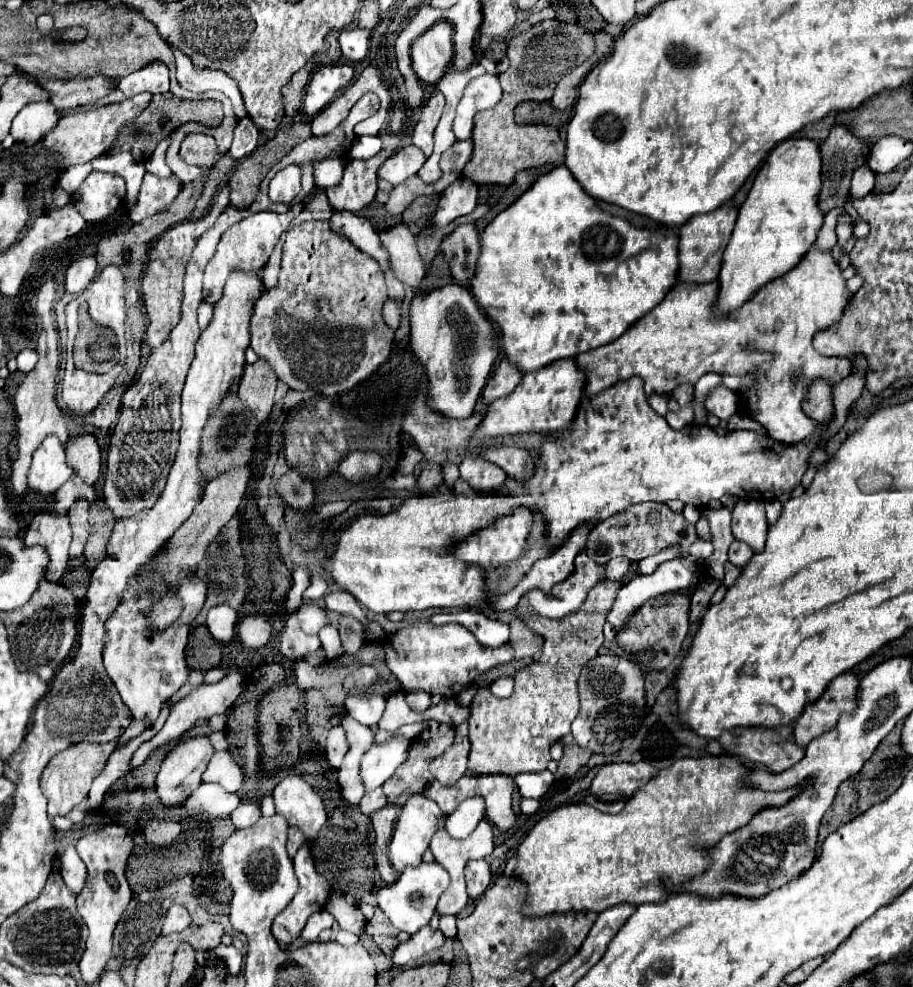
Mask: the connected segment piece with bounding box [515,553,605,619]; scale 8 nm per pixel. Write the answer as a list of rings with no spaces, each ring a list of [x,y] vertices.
[[[579,553],[571,577],[557,583],[551,589],[549,597],[543,591],[533,589],[519,601],[515,611],[519,617],[525,611],[535,611],[537,615],[559,619],[563,615],[577,611],[583,605],[589,589],[593,589],[599,581],[605,581],[605,567],[593,563],[587,555]]]

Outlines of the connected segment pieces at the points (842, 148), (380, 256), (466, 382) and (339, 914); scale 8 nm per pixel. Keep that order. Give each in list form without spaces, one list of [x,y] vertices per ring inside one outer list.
[[[835,125],[829,133],[829,137],[821,143],[821,155],[823,155],[823,189],[821,189],[821,209],[823,213],[829,213],[833,207],[843,207],[845,199],[849,195],[851,187],[851,175],[857,167],[861,167],[869,155],[869,143],[855,137],[845,125]]]
[[[333,211],[333,217],[329,219],[331,229],[345,235],[349,241],[353,241],[353,245],[357,245],[357,249],[361,249],[363,253],[371,255],[375,261],[379,261],[381,271],[389,271],[389,253],[385,251],[385,247],[379,241],[377,231],[371,227],[371,223],[367,219],[361,219],[349,211]]]
[[[449,283],[433,291],[415,291],[409,309],[411,349],[427,371],[427,405],[431,411],[451,417],[467,419],[475,411],[475,403],[493,371],[501,353],[497,329],[485,317],[469,289]]]
[[[331,891],[325,909],[337,919],[339,927],[351,933],[361,935],[365,929],[365,917],[361,915],[357,905],[351,905],[341,891]]]

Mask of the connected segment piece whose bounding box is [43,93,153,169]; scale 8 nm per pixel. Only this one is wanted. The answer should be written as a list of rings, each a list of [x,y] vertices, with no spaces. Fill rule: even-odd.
[[[141,93],[141,95],[135,95],[121,103],[111,103],[107,107],[99,107],[99,109],[93,109],[87,113],[63,115],[59,119],[57,127],[43,139],[43,147],[55,155],[55,159],[57,159],[55,165],[59,169],[67,169],[75,163],[87,163],[113,147],[113,143],[117,139],[117,131],[123,125],[129,125],[149,105],[151,97],[153,97],[151,93]]]

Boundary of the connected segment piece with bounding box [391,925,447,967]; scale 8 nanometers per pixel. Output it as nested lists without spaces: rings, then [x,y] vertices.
[[[425,925],[423,929],[419,929],[417,933],[413,933],[407,941],[399,943],[393,949],[391,955],[391,963],[393,967],[403,967],[413,959],[419,959],[431,951],[437,951],[445,945],[445,935],[439,929],[433,929],[431,925]]]

